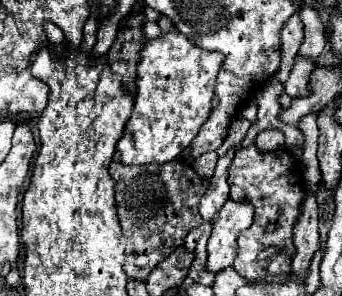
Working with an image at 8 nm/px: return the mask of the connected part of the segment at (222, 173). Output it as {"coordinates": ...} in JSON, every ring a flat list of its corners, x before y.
{"coordinates":[[236,148,228,150,228,154,218,160,216,172,214,172,214,176,212,176,212,182,210,182,210,188,208,188,208,192,206,192,206,194,202,196,202,200,200,200,200,216,202,216,204,222,214,224,214,222,216,222,216,216,218,216,218,212,220,212,220,208,222,208,222,204,224,204,226,198,228,198,230,186,228,186,226,178,228,178,228,166,230,166,230,162,232,162,234,152,236,152]]}

